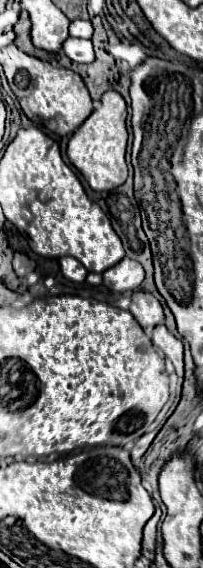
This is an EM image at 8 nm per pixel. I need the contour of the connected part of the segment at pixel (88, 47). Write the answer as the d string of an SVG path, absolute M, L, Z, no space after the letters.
M68 38L64 42L64 52L68 58L74 62L94 62L94 50L92 50L92 40L82 40L82 38Z

